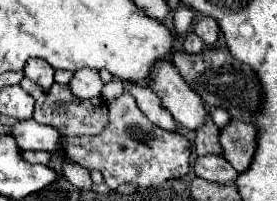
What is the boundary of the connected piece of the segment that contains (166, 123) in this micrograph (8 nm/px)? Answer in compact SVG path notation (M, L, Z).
M124 82L124 86L136 98L138 108L144 112L144 116L152 124L156 124L164 130L170 130L170 132L176 130L176 122L174 122L172 114L162 106L160 98L148 86L142 86L142 84L136 84L136 82Z

